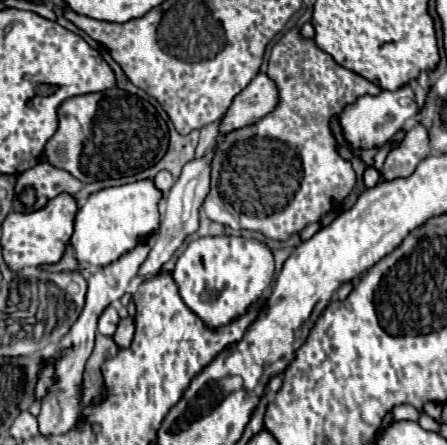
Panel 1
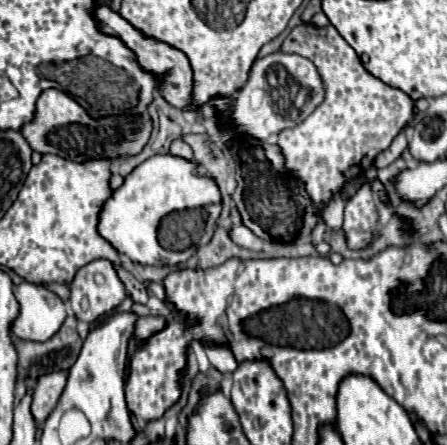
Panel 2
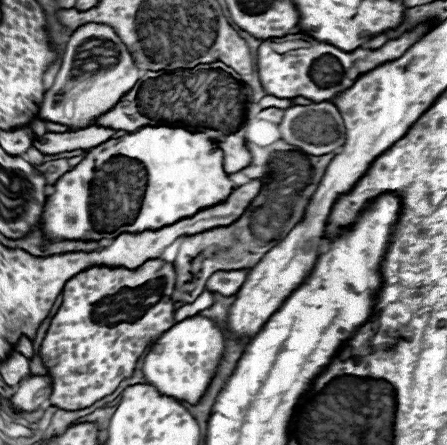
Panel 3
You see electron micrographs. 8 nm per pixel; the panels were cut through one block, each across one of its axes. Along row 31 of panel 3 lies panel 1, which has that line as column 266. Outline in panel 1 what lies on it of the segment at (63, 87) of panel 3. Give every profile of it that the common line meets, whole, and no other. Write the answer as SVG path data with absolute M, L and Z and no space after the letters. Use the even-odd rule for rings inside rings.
M258 74L232 102L230 110L224 114L220 130L228 132L234 128L248 126L260 120L264 114L272 112L276 106L276 86L266 74Z

